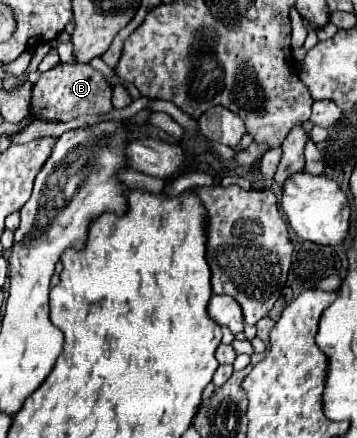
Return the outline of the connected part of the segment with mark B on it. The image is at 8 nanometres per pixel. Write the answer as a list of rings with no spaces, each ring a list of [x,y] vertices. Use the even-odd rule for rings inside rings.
[[[59,63],[40,76],[40,80],[32,87],[31,94],[32,116],[44,120],[58,120],[66,122],[76,116],[84,114],[108,114],[112,110],[110,98],[112,88],[106,84],[104,76],[94,70],[90,64],[65,64]]]

